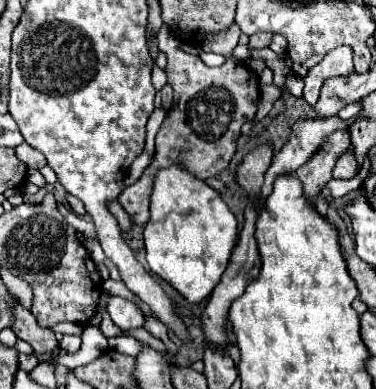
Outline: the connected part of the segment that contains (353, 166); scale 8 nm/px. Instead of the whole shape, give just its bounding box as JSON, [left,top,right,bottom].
[332,149,359,179]

